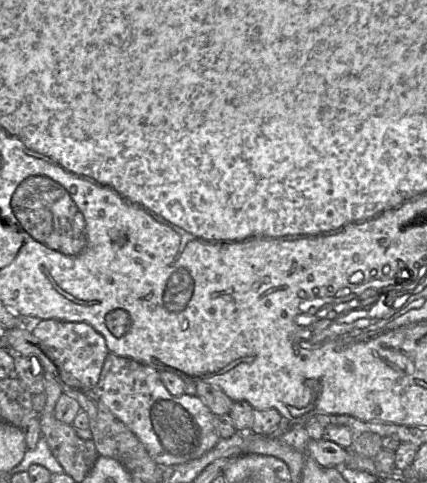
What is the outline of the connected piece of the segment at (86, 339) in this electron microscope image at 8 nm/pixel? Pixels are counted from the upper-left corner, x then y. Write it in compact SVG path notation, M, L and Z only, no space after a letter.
M44 319L34 326L29 325L29 327L32 334L42 342L52 359L63 371L70 374L86 388L94 389L96 387L105 358L110 352L104 337L99 332L85 322L69 322L56 319Z

